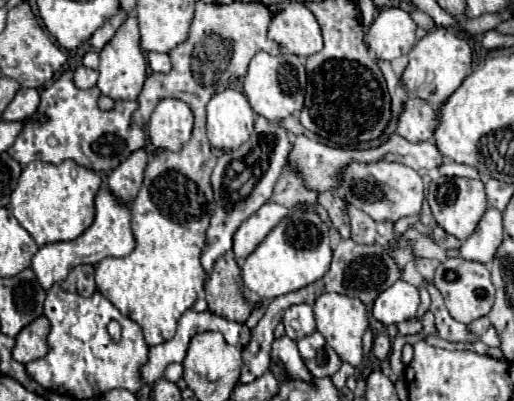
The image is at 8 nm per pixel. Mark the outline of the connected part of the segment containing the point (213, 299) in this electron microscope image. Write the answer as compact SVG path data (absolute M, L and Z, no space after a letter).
M232 251L224 253L214 263L214 269L210 271L206 281L206 301L212 313L228 321L244 323L250 317L252 305L244 297L240 267Z

